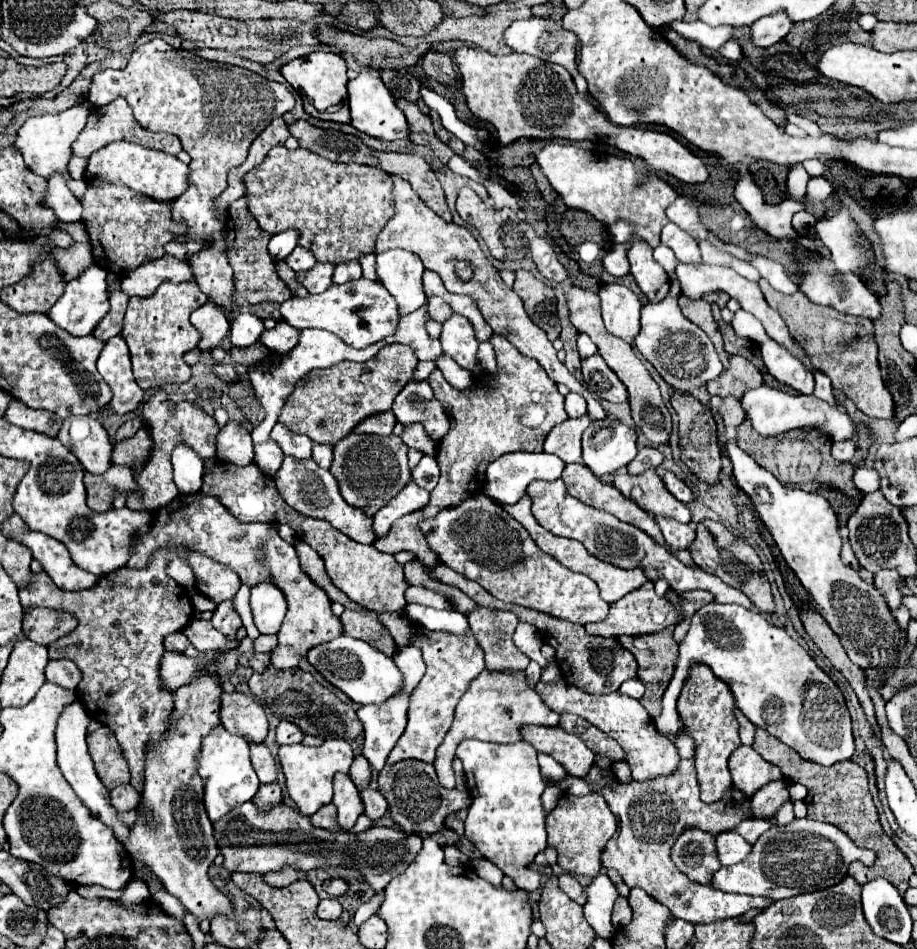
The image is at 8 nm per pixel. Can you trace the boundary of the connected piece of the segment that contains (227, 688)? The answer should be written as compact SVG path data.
M238 650L228 651L221 656L217 664L222 689L227 693L232 693L235 690L235 686L229 681L229 676L236 671L239 656Z

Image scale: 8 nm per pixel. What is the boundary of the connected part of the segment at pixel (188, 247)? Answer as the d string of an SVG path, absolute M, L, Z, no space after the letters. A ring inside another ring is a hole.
M168 242L168 244L164 246L164 250L166 250L166 254L170 254L170 256L176 256L176 258L180 258L180 260L186 260L188 252L196 252L196 244L174 244L174 242Z

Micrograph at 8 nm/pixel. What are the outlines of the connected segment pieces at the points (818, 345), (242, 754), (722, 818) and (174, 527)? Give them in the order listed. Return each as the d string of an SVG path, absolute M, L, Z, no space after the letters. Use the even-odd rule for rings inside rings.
M760 280L762 294L770 308L774 308L786 322L792 338L804 346L816 368L830 376L834 388L848 392L850 400L870 418L892 420L892 396L884 388L880 368L878 368L878 348L874 340L874 326L868 318L842 316L828 306L814 304L802 290L796 294L784 296L776 292L766 280Z
M218 726L214 732L206 736L202 742L202 752L198 756L198 772L204 778L204 806L212 822L218 822L224 814L228 814L232 808L240 806L242 802L248 802L254 798L254 794L260 788L260 780L250 764L250 752L248 742L240 736L228 734L222 726Z
M684 726L678 732L676 748L680 752L680 764L672 776L648 782L634 780L630 784L618 784L614 790L598 790L604 794L612 814L618 820L618 832L608 840L602 864L606 868L616 868L628 888L640 886L654 900L664 904L674 918L686 920L690 924L708 924L736 918L752 908L766 908L772 902L770 898L714 890L712 886L692 882L672 864L670 848L686 828L694 826L710 834L720 834L728 828L734 828L740 820L744 820L744 812L748 812L748 798L744 798L740 790L729 788L718 802L712 804L704 804L700 800L700 786L694 768L696 748Z
M180 494L172 504L154 512L148 532L132 538L128 566L142 568L148 562L148 556L156 548L162 548L166 542L172 546L184 544L204 556L210 556L216 562L228 564L246 586L256 586L268 580L280 586L288 602L288 612L278 632L278 646L270 652L274 668L296 668L310 648L342 634L342 624L332 614L326 592L302 572L294 546L284 542L272 524L244 524L236 520L216 496L210 494ZM260 552L264 552L262 558L258 558Z

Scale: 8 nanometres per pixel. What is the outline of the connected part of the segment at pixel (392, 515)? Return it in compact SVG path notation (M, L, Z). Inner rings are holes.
M410 482L396 498L392 498L382 510L376 512L376 516L374 516L374 534L376 534L376 538L388 536L392 524L400 516L406 516L406 514L412 514L412 512L424 508L428 504L428 498L430 498L430 494L424 488Z

